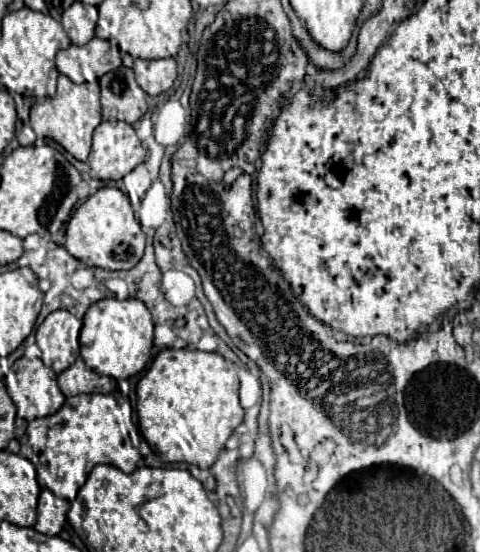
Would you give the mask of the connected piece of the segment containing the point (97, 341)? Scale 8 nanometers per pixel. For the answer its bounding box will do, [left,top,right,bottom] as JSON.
[80,297,154,379]

